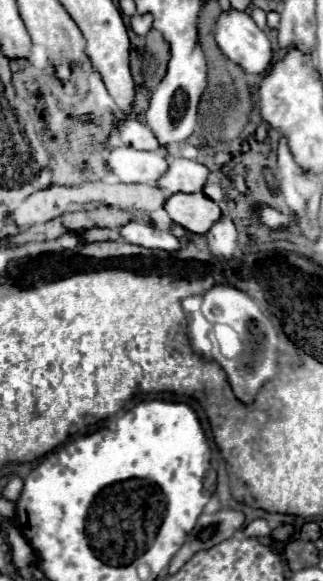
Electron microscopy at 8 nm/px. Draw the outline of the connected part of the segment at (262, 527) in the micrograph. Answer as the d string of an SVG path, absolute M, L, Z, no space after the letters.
M254 519L252 523L248 523L244 527L244 535L246 537L266 537L270 533L270 527L264 519Z

